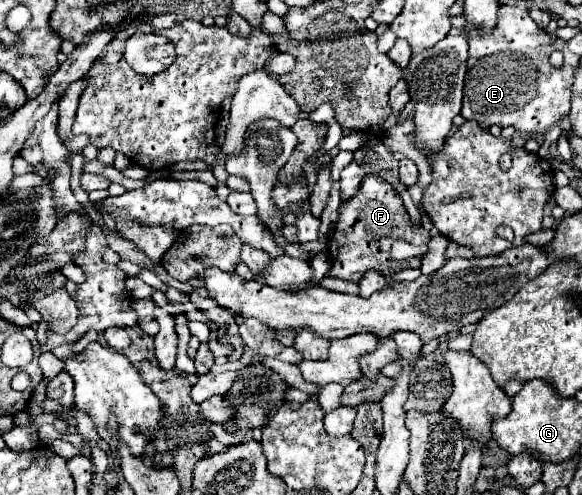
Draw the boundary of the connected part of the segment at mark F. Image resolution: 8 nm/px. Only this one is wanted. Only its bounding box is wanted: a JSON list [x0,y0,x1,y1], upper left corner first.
[328,173,430,283]

